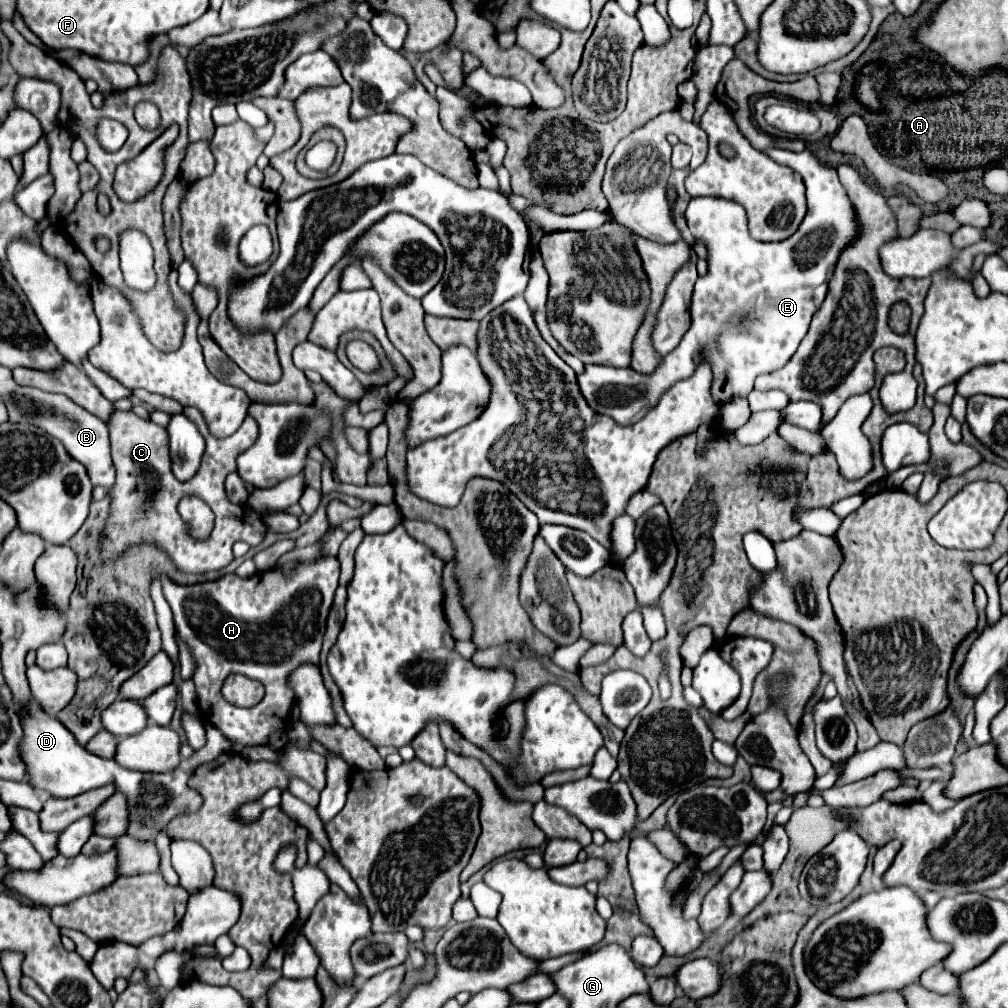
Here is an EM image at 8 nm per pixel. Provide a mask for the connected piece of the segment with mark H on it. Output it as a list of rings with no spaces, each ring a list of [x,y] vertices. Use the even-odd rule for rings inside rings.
[[[335,556],[301,562],[287,574],[273,568],[257,572],[251,578],[227,574],[193,586],[175,584],[167,576],[161,576],[163,594],[173,610],[175,630],[197,660],[193,682],[197,686],[199,712],[231,740],[231,752],[241,754],[247,746],[265,746],[275,732],[289,730],[289,708],[295,702],[289,676],[293,668],[305,662],[319,666],[325,622],[337,580],[339,560]],[[231,674],[263,682],[263,702],[255,708],[229,706],[221,694],[221,686]]]

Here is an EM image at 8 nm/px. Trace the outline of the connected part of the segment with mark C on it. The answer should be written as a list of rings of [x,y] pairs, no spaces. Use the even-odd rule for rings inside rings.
[[[185,408],[183,414],[191,418],[199,432],[203,434],[207,442],[207,450],[203,454],[203,462],[199,472],[189,482],[179,482],[169,468],[169,436],[167,430],[157,426],[155,422],[141,420],[133,412],[121,412],[117,410],[109,422],[109,438],[111,438],[111,456],[117,468],[117,482],[111,488],[109,496],[113,500],[111,518],[107,524],[107,532],[103,536],[103,556],[113,558],[127,550],[127,546],[135,542],[153,542],[159,548],[163,548],[179,570],[183,572],[211,572],[221,570],[233,560],[233,544],[243,540],[249,546],[259,546],[267,534],[267,528],[263,524],[263,516],[259,512],[253,512],[253,508],[231,504],[225,496],[223,482],[229,472],[237,468],[235,460],[241,452],[245,452],[249,446],[257,440],[257,422],[247,416],[239,430],[227,438],[215,438],[201,412],[197,408]],[[187,496],[199,496],[209,504],[209,508],[215,512],[215,528],[207,536],[207,540],[195,540],[191,538],[187,522],[177,512],[177,502]]]

